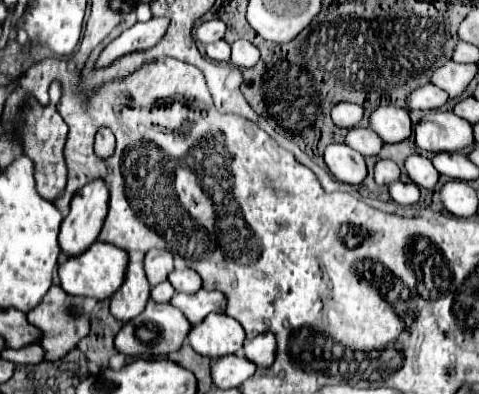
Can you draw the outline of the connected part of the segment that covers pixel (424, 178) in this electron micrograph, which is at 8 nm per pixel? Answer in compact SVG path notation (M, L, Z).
M413 154L407 158L405 162L405 168L407 168L407 174L409 178L421 186L421 188L427 188L427 190L433 190L439 182L439 172L435 170L435 166L431 164L429 158L423 158L419 154Z

